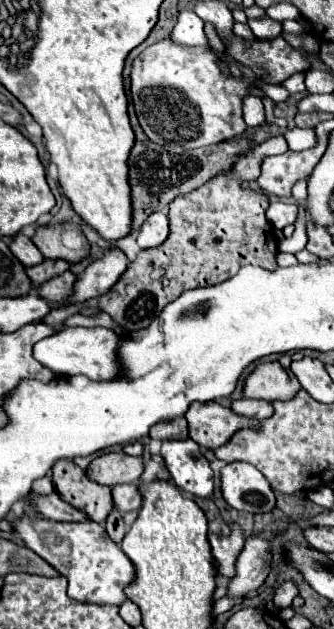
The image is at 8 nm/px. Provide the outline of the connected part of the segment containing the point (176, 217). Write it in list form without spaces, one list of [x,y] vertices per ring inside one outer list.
[[[284,136],[268,138],[266,142],[258,144],[252,154],[234,164],[232,170],[216,174],[194,192],[172,200],[168,214],[170,236],[164,244],[142,250],[136,260],[130,262],[128,270],[120,276],[110,292],[88,302],[52,308],[50,314],[42,318],[42,322],[50,328],[60,330],[64,328],[66,318],[82,312],[84,308],[98,308],[104,310],[120,328],[134,332],[148,326],[148,322],[152,322],[152,318],[156,318],[160,310],[168,302],[176,300],[184,290],[220,284],[232,278],[246,264],[276,270],[278,242],[274,238],[272,224],[264,216],[268,198],[266,194],[242,188],[242,182],[256,178],[264,156],[282,154],[286,150],[288,142]]]

